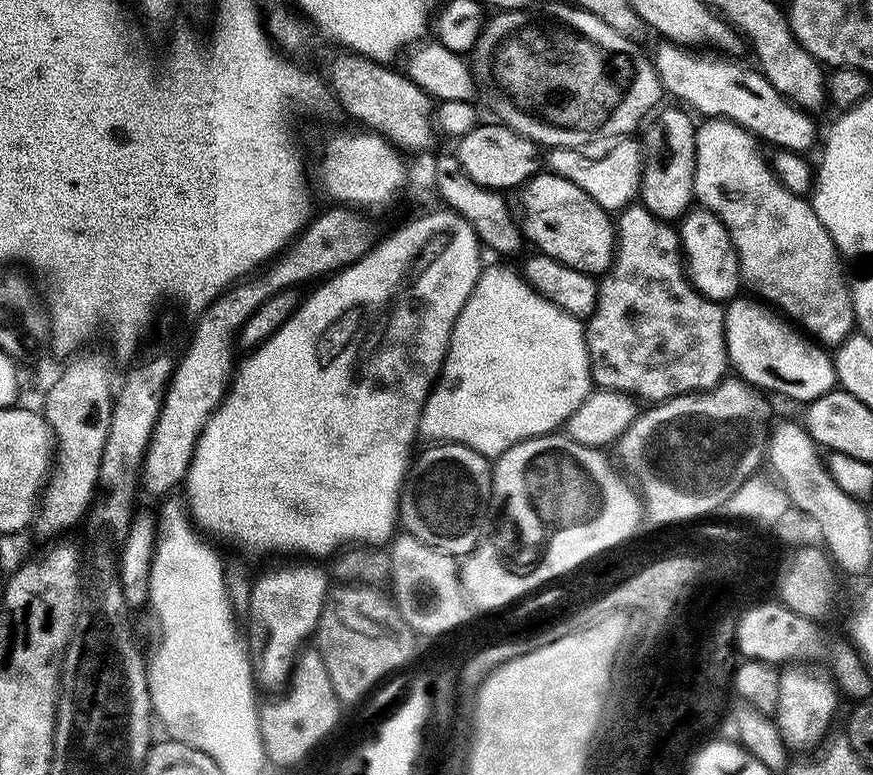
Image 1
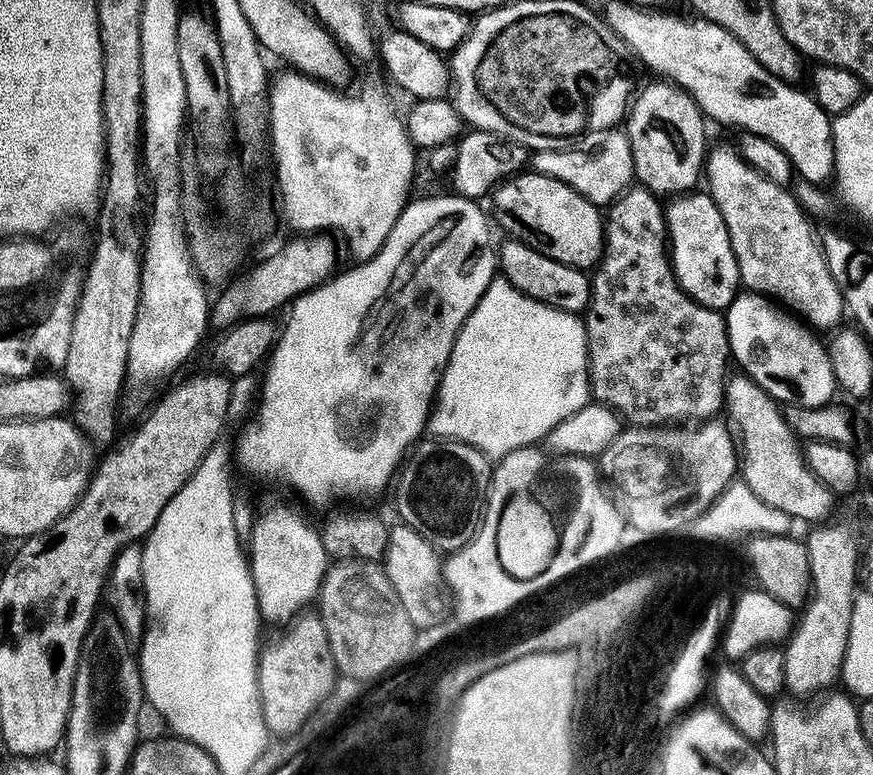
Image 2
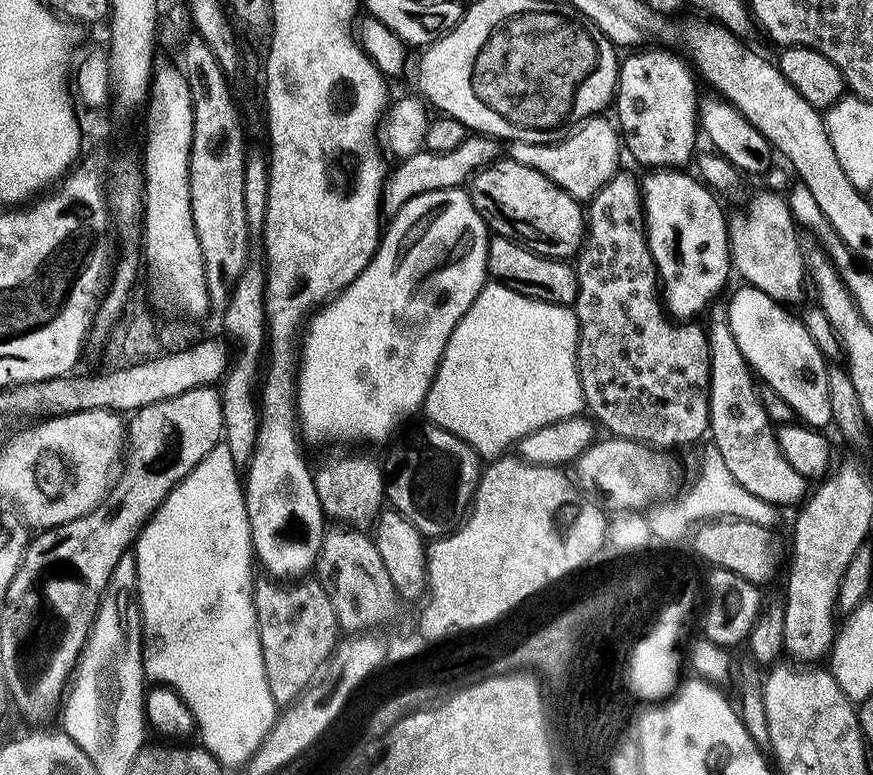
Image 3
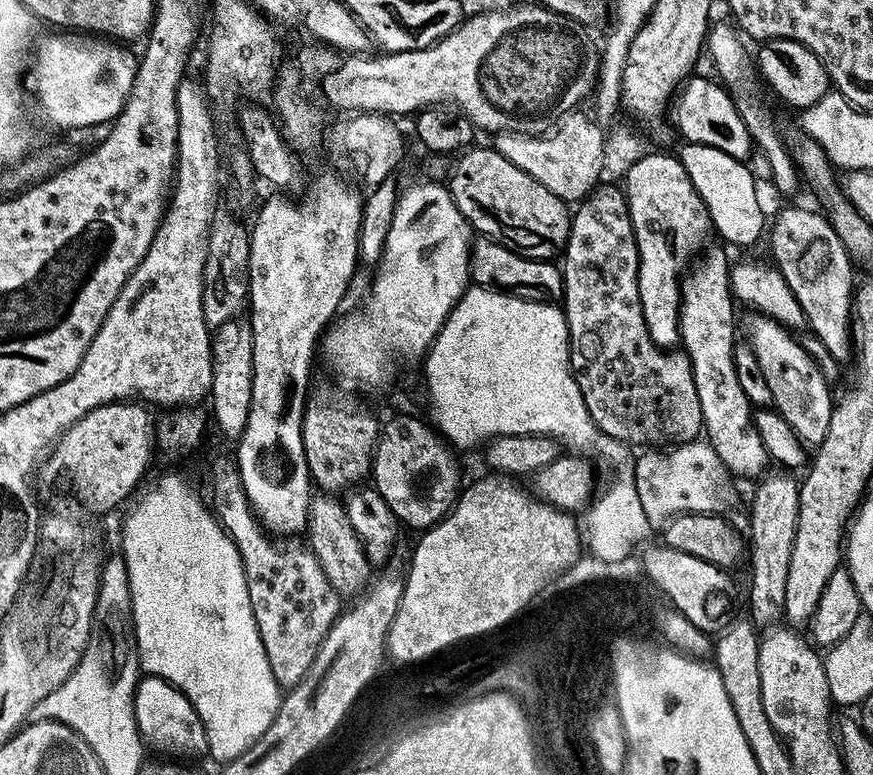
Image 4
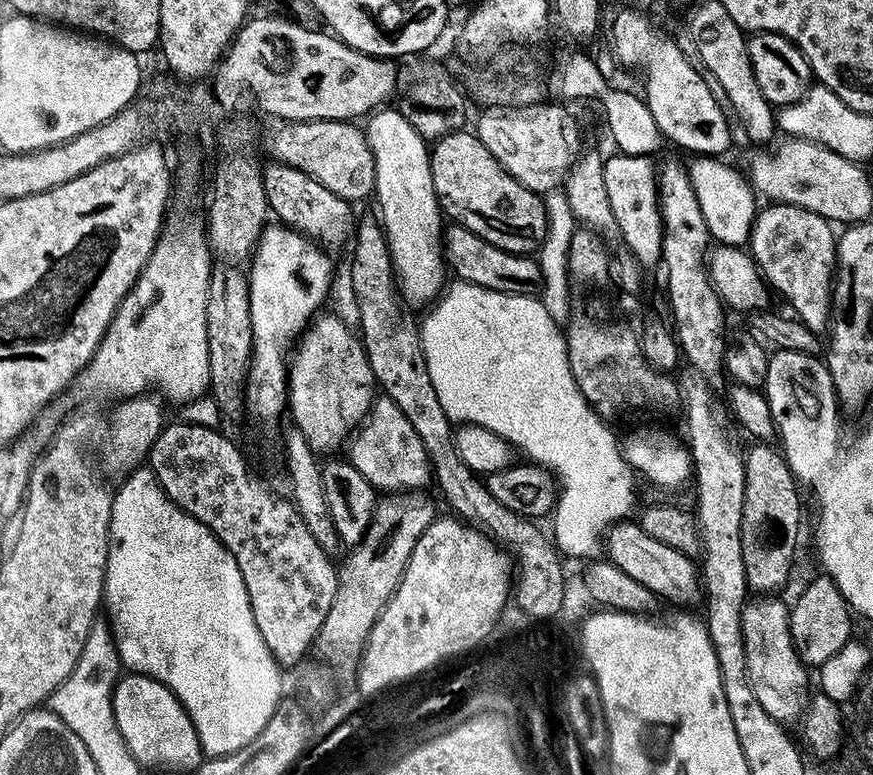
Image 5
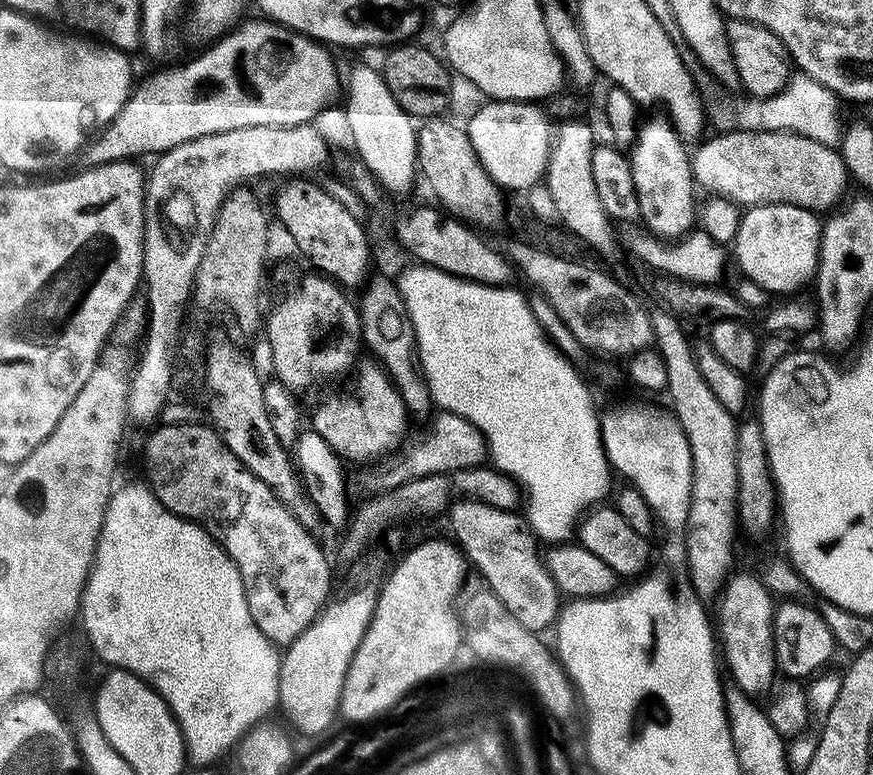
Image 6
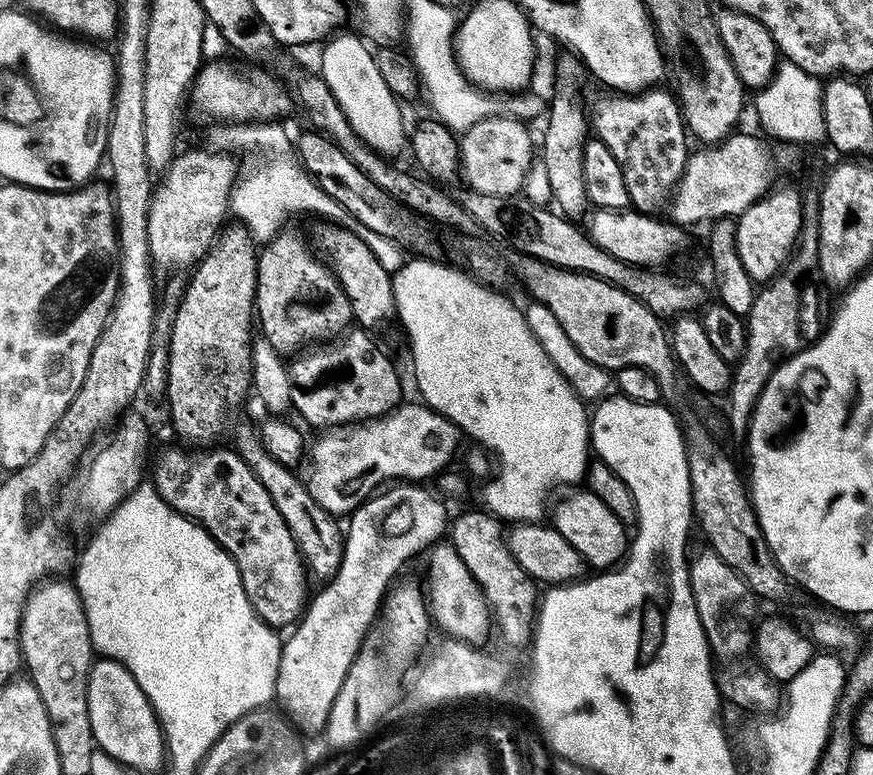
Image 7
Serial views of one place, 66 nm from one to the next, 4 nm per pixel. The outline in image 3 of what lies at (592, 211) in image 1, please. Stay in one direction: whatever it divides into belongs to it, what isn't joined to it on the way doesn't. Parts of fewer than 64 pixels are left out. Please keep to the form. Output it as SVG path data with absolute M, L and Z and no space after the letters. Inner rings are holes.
M510 158L495 160L494 163L481 168L472 177L466 192L471 197L472 205L476 207L480 217L495 235L510 238L534 254L551 260L571 261L584 245L586 212L581 201L566 194L566 190L562 190L557 184L550 182L550 178L538 174L538 170L534 170L530 166L522 166L522 162L514 162Z

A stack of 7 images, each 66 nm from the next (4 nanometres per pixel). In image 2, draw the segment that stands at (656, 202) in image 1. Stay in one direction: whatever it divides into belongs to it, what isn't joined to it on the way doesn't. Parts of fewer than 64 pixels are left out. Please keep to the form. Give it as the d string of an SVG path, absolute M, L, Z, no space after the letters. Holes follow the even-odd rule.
M652 78L649 84L639 85L633 95L622 124L628 136L632 155L632 175L635 183L649 188L661 198L675 198L687 194L701 183L704 171L706 117L694 98L674 83Z

